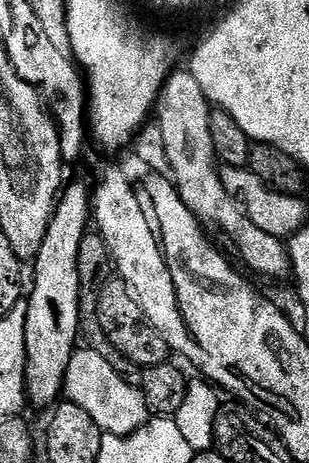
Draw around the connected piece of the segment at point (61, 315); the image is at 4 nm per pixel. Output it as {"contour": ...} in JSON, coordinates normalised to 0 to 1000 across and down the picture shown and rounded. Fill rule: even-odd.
{"contour":[[[214,400],[184,438],[184,451],[172,456],[152,510],[139,510],[133,521],[113,559],[120,585],[107,592],[107,629],[97,635],[91,629],[87,635],[81,849],[104,875],[110,868],[120,877],[168,879],[201,857],[217,790],[230,786],[230,769],[256,747],[262,721],[256,527],[269,527],[291,488],[291,404]]]}

